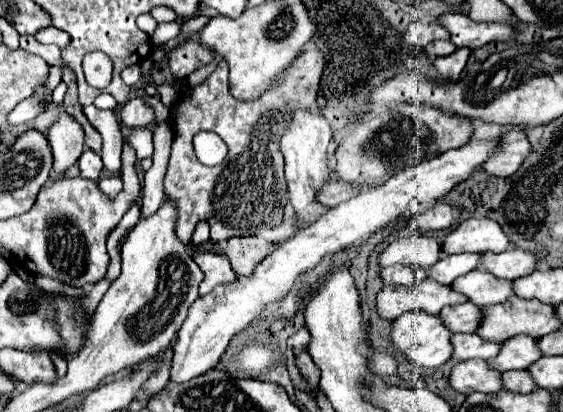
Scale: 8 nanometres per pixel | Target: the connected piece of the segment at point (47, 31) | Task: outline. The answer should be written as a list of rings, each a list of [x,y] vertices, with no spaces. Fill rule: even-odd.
[[[53,26],[41,28],[41,30],[35,34],[35,38],[37,38],[41,44],[57,44],[57,46],[61,46],[61,48],[63,48],[65,44],[69,44],[69,34],[61,32],[61,30],[53,28]]]

